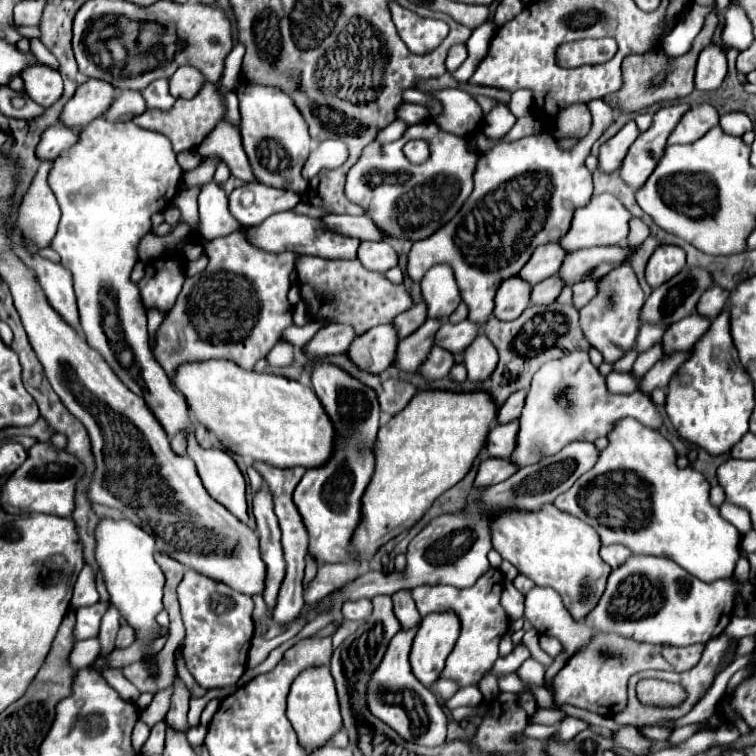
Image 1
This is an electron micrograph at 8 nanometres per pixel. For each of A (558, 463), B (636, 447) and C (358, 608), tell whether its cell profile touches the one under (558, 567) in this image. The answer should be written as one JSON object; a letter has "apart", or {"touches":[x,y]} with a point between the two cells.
{"A":{"touches":[512,510]},"B":{"touches":[579,519]},"C":"apart"}

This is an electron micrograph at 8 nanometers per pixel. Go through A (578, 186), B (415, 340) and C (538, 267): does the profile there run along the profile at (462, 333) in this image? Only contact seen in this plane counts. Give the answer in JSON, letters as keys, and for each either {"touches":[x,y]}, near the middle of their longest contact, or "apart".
{"A":{"touches":[474,323]},"B":{"touches":[435,333]},"C":"apart"}

